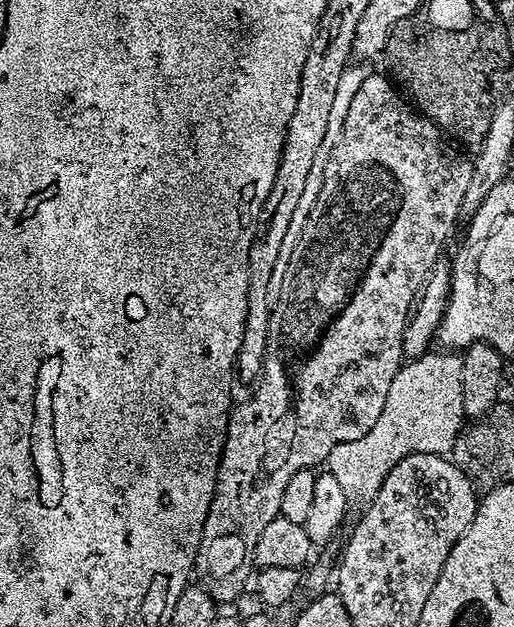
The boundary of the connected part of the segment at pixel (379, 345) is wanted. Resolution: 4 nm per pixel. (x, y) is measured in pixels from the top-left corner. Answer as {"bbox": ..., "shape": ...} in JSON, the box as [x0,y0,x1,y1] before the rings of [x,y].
{"bbox":[195,75,472,603],"shape":[[[367,75],[360,84],[359,91],[355,91],[355,99],[351,99],[351,107],[347,110],[347,117],[343,119],[341,135],[325,157],[323,183],[319,197],[315,199],[315,207],[311,207],[311,211],[304,217],[303,224],[296,234],[297,242],[294,243],[289,257],[287,253],[287,260],[279,273],[281,278],[279,299],[271,311],[271,321],[267,327],[267,349],[263,355],[261,375],[255,385],[257,390],[253,393],[253,401],[245,401],[242,405],[234,404],[227,417],[223,440],[219,445],[217,482],[214,485],[213,498],[203,523],[195,558],[195,573],[196,576],[197,573],[201,576],[198,577],[199,583],[218,603],[236,602],[238,595],[246,592],[248,585],[245,584],[248,581],[250,584],[255,573],[253,559],[255,543],[259,535],[263,535],[263,527],[267,527],[267,523],[271,523],[271,519],[280,514],[283,490],[287,487],[291,475],[295,475],[295,471],[317,467],[320,461],[322,464],[328,458],[330,451],[336,445],[348,447],[355,439],[363,439],[363,435],[367,435],[367,431],[375,427],[383,411],[383,403],[387,403],[387,391],[391,391],[391,379],[395,379],[398,369],[403,364],[401,340],[411,303],[417,298],[421,284],[425,282],[431,267],[442,256],[441,244],[448,239],[453,224],[461,217],[463,195],[467,195],[467,186],[471,183],[472,160],[468,156],[465,158],[456,144],[445,145],[446,138],[437,128],[437,124],[414,108],[399,92],[398,86],[388,76],[385,77]]]}

